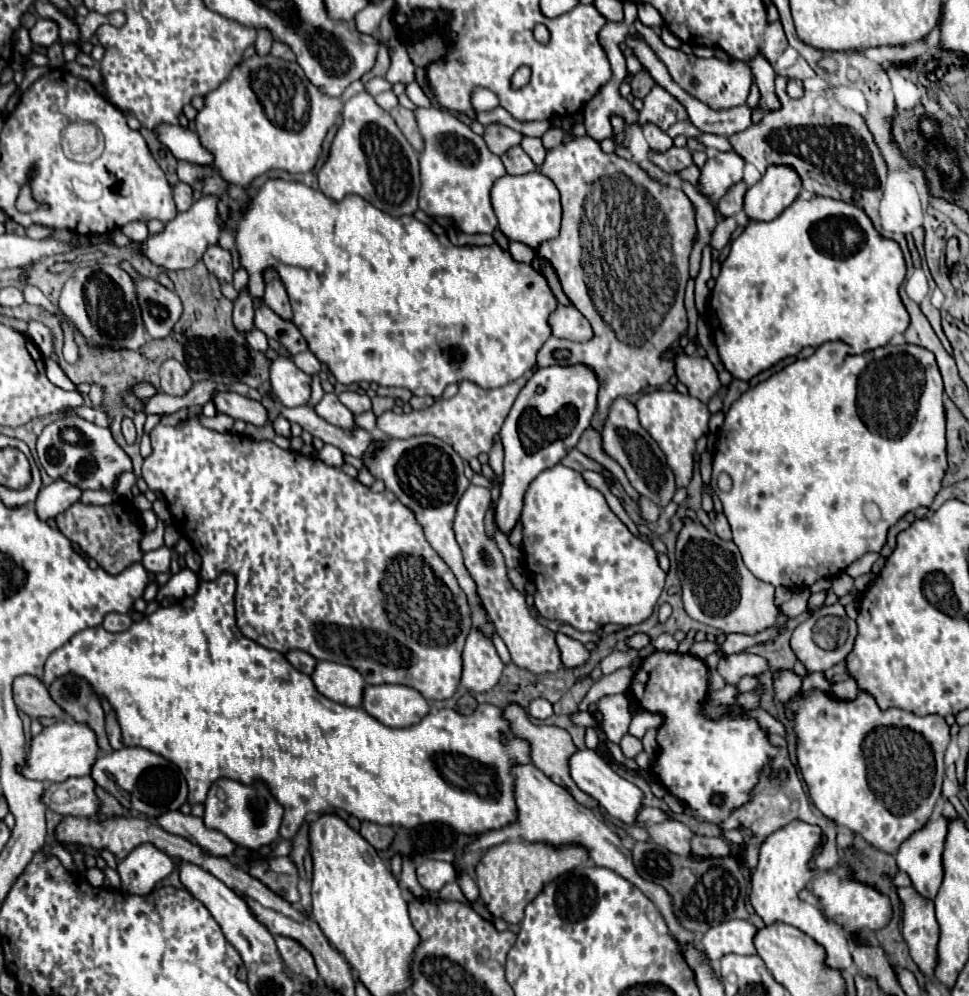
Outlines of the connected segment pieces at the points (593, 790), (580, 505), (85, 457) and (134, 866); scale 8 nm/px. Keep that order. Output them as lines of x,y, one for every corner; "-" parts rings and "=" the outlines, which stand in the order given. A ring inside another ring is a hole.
576,749
576,751
568,757
568,769
570,769
570,775
572,775
574,783
576,783
584,793
592,795
612,817
616,817
616,819
620,819
620,821
624,821
624,823
628,823
628,825
646,827
644,823
638,823
638,821
636,821
636,815
638,815
640,807
642,807
642,791
640,791
634,783
618,777
618,775
606,765
606,761
604,761
596,751
592,751
592,749
=
562,463
542,471
524,495
520,521
524,525
524,571
526,577
538,577
532,583
538,591
534,603
542,617
568,623
586,633
592,633
606,623
624,627
642,623
650,617
666,579
666,573
658,565
656,551
630,533
630,529
610,511
602,493
586,485
578,471
568,469
=
66,415
48,423
36,441
36,451
38,451
40,465
52,479
64,479
72,485
78,485
80,489
112,487
112,481
122,471
132,471
130,457
116,445
110,429
96,427
94,423
88,423
78,415
-
68,427
74,427
80,433
78,443
68,443
62,439
62,429
=
154,845
136,847
126,859
118,863
122,889
134,895
148,895
158,881
168,877
174,869
174,859

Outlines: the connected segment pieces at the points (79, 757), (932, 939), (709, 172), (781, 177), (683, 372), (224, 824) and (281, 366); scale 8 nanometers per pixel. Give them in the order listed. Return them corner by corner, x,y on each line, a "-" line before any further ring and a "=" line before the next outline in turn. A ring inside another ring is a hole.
58,721
50,727
44,727
38,735
32,737
24,765
18,765
16,769
28,779
36,779
36,781
44,781
44,783
66,781
68,777
90,775
90,767
96,761
98,751
100,749
96,745
96,737
94,737
92,729
88,729
86,725
80,725
76,721
=
912,887
897,888
897,894
904,901
904,921
902,935
908,943
910,955
920,971
934,979
938,955
938,923
934,917
934,903
920,897
=
718,151
714,157
708,157
704,167
700,169
698,191
716,207
716,203
724,197
724,191
742,181
742,169
744,161
738,153
=
772,165
764,177
746,191
744,211
752,221
772,221
794,203
802,181
794,169
=
680,353
674,357
674,363
678,381
684,383
690,395
702,403
708,403
720,389
718,373
706,357
690,357
686,353
=
218,779
208,791
208,799
204,807
206,807
204,823
210,829
218,829
220,833
224,833
238,847
246,847
246,849
258,849
262,845
272,843
278,837
282,811
284,811
282,805
264,787
242,785
240,781
234,779
-
218,789
222,789
228,795
226,801
218,799
=
280,355
270,363
270,383
276,397
286,407
306,405
310,401
312,377
300,371
290,357

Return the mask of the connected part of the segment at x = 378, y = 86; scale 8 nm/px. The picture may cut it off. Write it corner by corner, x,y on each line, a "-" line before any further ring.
374,77
374,79
370,79
368,83
364,83
364,89
366,89
372,97
376,97
378,93
388,91
388,89
390,89
390,83
384,81
384,79
380,79
380,77

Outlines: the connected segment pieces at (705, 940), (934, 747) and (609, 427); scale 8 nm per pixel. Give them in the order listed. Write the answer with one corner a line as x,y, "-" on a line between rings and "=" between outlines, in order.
732,919
728,923
720,923
716,927
710,927
702,939
700,945
706,951
706,955
718,963
722,955
738,953
738,955
754,955
754,943
752,937
756,933
756,927
750,921
=
820,691
798,693
796,699
788,703
786,717
790,719
792,729
798,737
798,763
800,763
804,781
810,787
810,797
812,797
814,805
828,819
832,819
836,825
842,825
842,827
850,829
854,835
860,835
862,839
866,839
876,849
880,849
884,853
890,853
890,855
896,855
896,847
900,847
900,843
904,843
904,839
908,839
908,835
912,835
912,831
920,831
920,827
924,827
924,823
928,823
928,819
932,817
934,807
940,799
940,787
942,787
942,779
944,779
944,751
950,743
950,727
946,725
944,717
940,717
940,715
918,717
918,715
912,715
912,713
896,709
896,707
880,711
878,705
874,703
874,699
868,697
866,693
858,693
858,697
854,701
838,701
838,699
832,699
832,697
828,697
826,693
820,693
=
618,397
610,407
610,415
608,415
608,421
602,431
602,451
608,457
612,457
614,461
618,461
618,465
626,471
630,485
642,497
648,497
650,501
654,501
662,509
672,503
674,493
678,489
674,471
668,467
668,463
664,459
664,451
648,435
648,431
644,431
644,427
640,425
638,411
636,411
634,403
628,401
626,397

